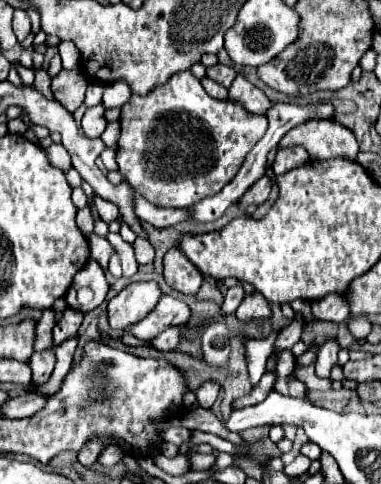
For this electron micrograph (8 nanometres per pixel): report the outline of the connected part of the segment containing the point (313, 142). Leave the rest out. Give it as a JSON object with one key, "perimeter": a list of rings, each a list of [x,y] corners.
{"perimeter":[[[335,119],[309,121],[297,129],[291,129],[281,141],[279,149],[301,145],[311,159],[355,159],[359,153],[359,141],[351,129]]]}

